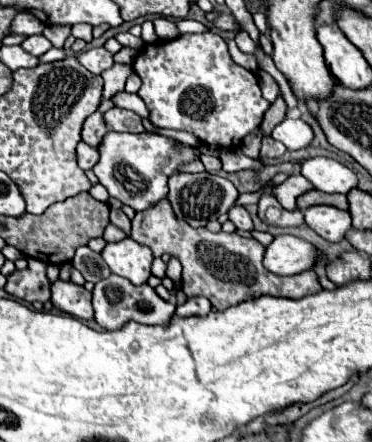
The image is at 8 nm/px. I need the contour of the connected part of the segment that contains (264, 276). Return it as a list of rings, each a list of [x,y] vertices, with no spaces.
[[[163,198],[153,208],[135,214],[131,224],[133,224],[131,238],[143,246],[149,246],[153,256],[171,254],[179,258],[179,262],[183,264],[183,280],[181,280],[183,292],[187,296],[209,298],[215,310],[223,310],[263,294],[301,298],[305,294],[321,290],[321,284],[313,270],[301,272],[297,276],[275,276],[273,272],[267,272],[263,266],[265,246],[259,244],[255,238],[245,238],[239,236],[237,232],[213,234],[207,228],[195,230],[187,222],[177,220],[167,198]]]

